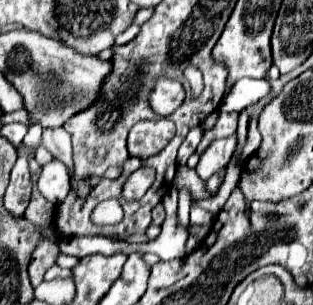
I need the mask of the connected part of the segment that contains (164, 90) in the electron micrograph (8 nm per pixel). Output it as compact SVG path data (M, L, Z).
M162 78L158 80L154 92L150 94L150 104L156 114L166 117L174 112L184 101L184 88L178 80Z

